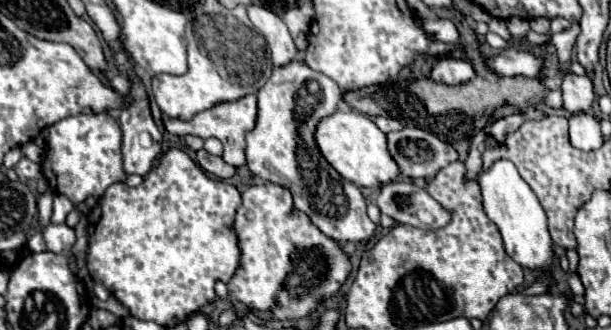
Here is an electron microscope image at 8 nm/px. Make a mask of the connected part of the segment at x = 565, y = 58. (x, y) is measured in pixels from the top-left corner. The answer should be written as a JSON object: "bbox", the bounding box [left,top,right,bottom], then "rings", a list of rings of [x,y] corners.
{"bbox":[551,21,581,69],"rings":[[[573,21],[573,25],[567,31],[561,31],[561,33],[553,33],[551,35],[551,43],[557,47],[557,55],[559,55],[559,61],[561,61],[561,67],[563,69],[569,69],[571,49],[575,45],[575,39],[577,39],[579,31],[581,31],[579,21]]]}

